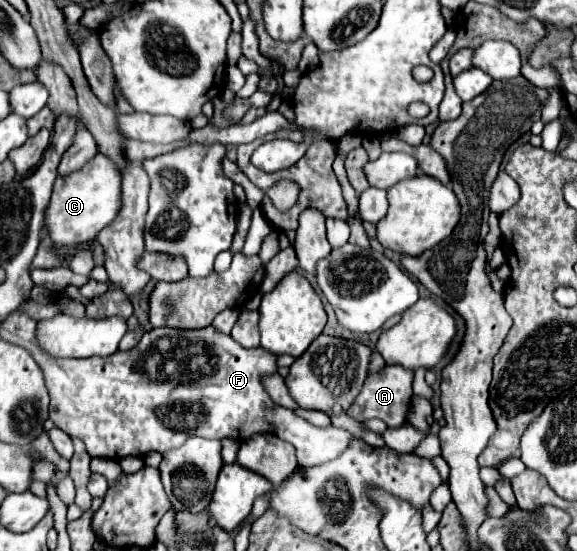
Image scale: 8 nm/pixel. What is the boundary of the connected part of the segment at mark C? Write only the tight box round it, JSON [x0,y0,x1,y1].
[46,154,122,246]

